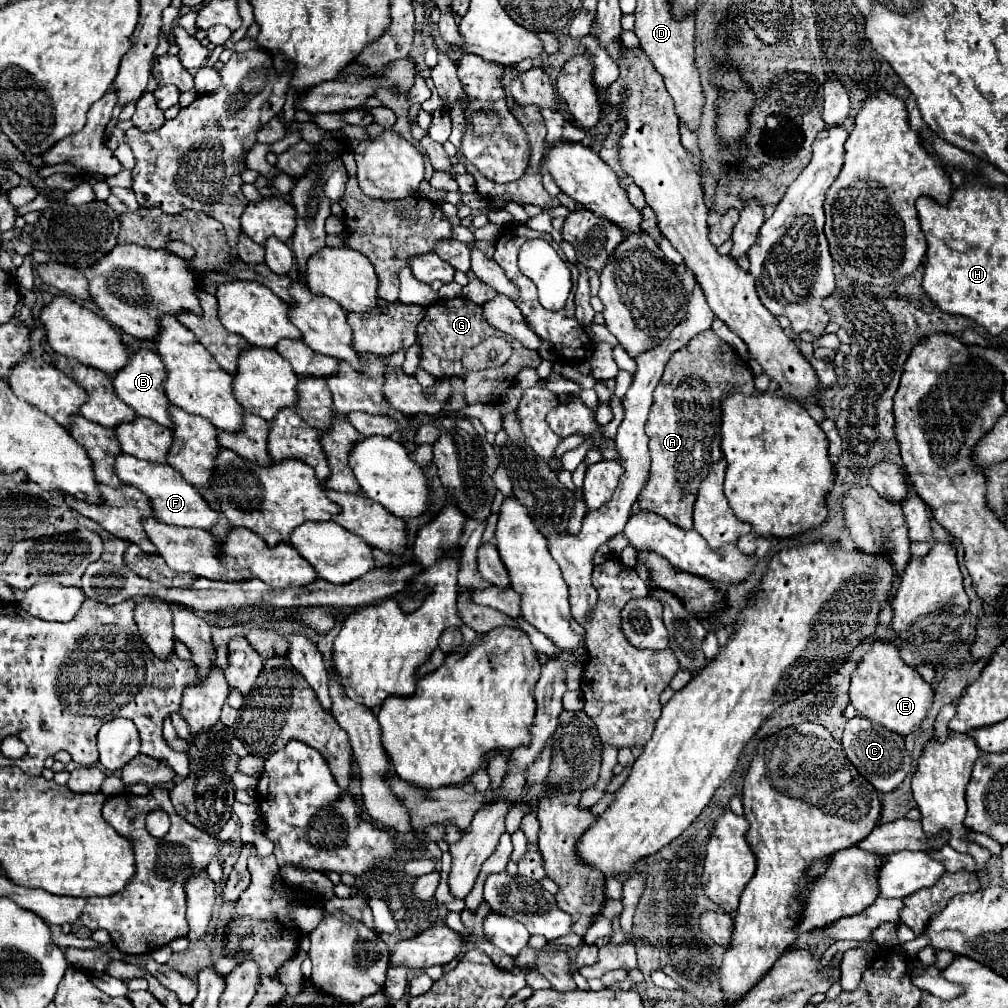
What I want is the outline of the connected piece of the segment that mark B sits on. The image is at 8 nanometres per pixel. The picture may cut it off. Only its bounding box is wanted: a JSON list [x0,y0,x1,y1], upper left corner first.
[112,350,174,430]

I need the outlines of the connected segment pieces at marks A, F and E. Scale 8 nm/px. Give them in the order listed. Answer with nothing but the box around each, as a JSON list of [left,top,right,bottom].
[[638,330,754,530],[116,454,218,530],[850,640,934,736]]

